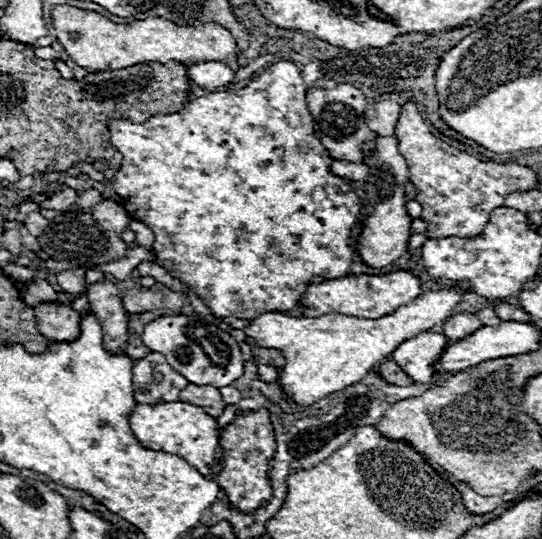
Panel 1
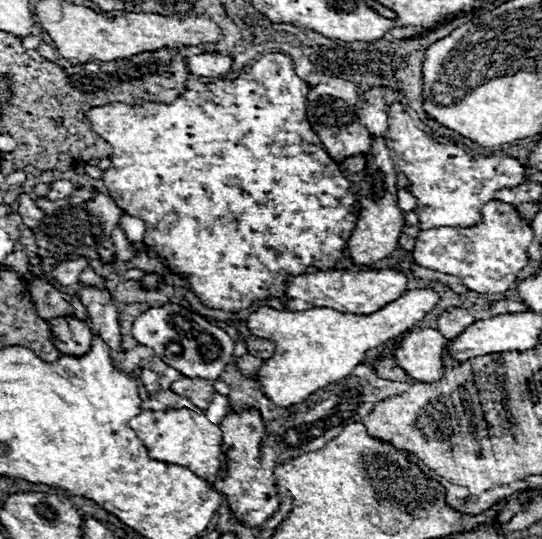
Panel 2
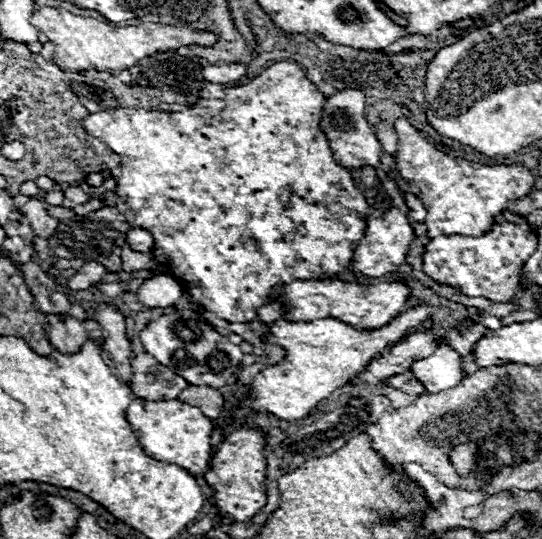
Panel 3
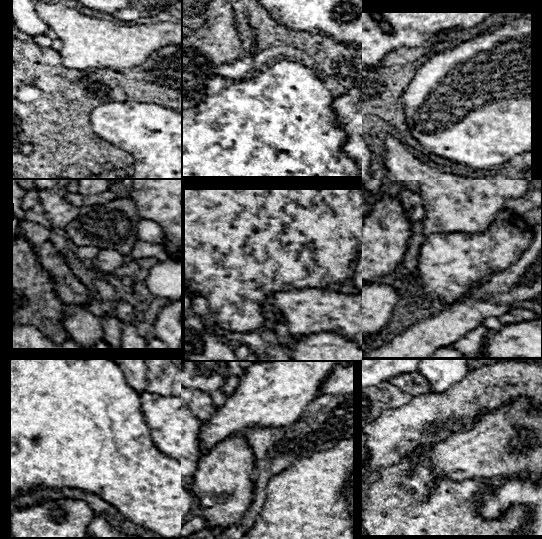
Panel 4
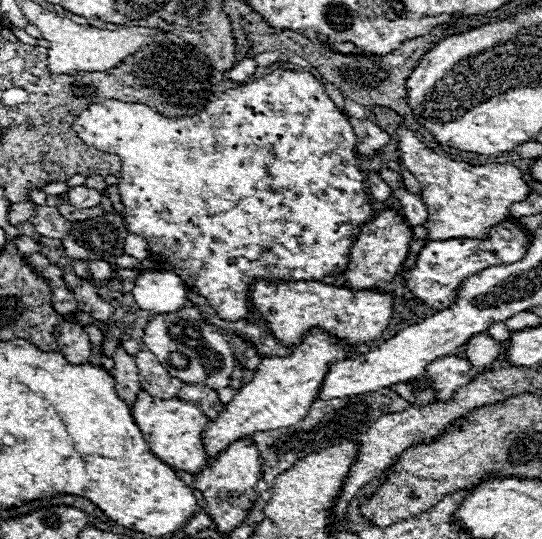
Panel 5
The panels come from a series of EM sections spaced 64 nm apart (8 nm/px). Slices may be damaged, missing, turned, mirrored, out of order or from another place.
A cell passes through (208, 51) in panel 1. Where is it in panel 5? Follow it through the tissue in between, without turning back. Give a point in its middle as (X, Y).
(73, 47)

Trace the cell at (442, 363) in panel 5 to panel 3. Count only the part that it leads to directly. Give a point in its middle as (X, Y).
(441, 372)

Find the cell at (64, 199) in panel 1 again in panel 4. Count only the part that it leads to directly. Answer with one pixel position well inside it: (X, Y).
(90, 185)

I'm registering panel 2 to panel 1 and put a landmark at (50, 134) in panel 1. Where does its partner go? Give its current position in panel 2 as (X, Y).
(41, 126)

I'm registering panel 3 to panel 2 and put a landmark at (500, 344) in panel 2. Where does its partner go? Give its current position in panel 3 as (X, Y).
(509, 352)

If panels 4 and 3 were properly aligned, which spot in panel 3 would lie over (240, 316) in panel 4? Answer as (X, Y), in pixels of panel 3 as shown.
(236, 306)

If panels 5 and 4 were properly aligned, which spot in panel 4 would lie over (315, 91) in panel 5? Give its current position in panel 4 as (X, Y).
(317, 87)

